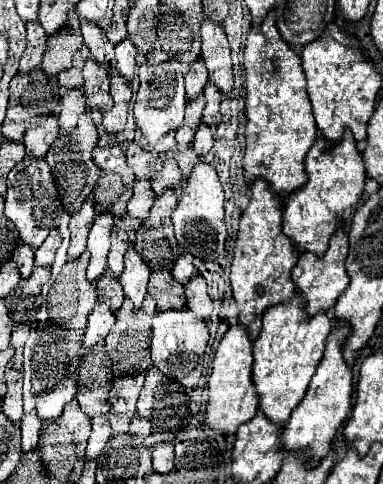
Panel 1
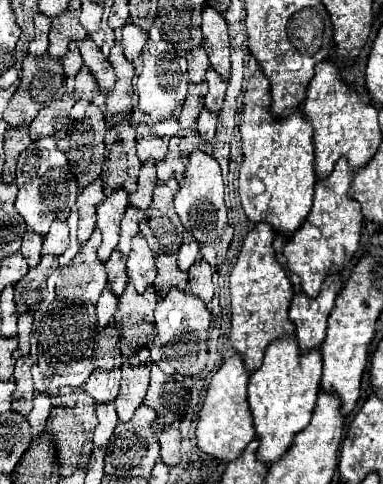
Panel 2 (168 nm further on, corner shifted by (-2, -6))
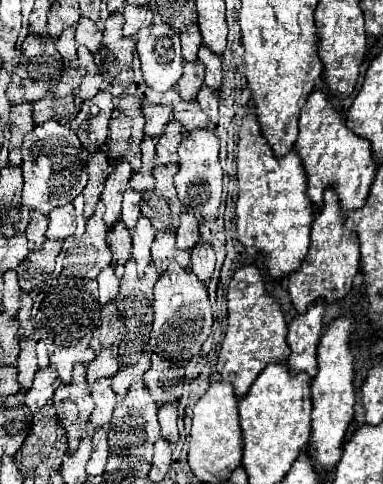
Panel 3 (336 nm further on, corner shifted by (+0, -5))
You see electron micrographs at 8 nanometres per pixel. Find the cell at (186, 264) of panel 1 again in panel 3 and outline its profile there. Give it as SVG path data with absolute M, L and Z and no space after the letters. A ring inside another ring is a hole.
M181 214L181 224L177 232L177 248L179 250L191 250L199 242L199 230L197 230L197 218L191 218L191 214Z

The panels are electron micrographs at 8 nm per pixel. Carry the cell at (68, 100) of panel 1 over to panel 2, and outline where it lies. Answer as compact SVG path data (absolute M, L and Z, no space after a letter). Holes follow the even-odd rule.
M83 67L75 77L74 98L76 102L73 111L71 111L71 117L81 119L87 105L92 103L97 93L99 93L99 87L95 77L91 75L91 71L87 67Z

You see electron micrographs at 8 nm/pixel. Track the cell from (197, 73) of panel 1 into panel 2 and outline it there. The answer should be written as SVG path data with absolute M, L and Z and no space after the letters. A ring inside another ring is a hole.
M193 47L187 53L187 65L189 65L189 79L193 83L201 83L205 79L205 71L209 67L209 59L203 47Z

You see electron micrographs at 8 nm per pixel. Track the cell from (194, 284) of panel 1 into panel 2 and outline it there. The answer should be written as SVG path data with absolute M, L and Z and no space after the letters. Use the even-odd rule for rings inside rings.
M199 259L189 267L189 289L193 295L201 297L205 303L209 303L213 299L211 267L205 259Z

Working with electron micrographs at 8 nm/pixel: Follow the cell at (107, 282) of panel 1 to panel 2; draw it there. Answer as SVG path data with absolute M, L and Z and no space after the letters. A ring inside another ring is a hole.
M115 249L111 253L111 259L105 261L105 269L109 273L109 281L107 287L115 291L115 295L119 297L127 285L127 271L125 271L125 257Z

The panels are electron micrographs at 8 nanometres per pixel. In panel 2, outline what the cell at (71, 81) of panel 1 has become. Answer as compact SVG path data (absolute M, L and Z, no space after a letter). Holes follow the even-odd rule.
M69 43L69 51L67 55L63 57L63 70L66 77L75 78L77 71L83 67L82 56L79 55L79 49L77 49L77 43Z

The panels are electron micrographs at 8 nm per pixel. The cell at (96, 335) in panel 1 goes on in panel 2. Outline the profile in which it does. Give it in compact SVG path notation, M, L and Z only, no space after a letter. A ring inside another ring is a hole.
M109 289L101 293L101 299L96 304L98 328L104 328L109 324L117 311L117 303L117 297Z

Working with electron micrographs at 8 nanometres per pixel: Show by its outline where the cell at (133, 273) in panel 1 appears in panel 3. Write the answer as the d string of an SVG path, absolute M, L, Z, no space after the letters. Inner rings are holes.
M139 218L135 230L131 232L131 238L133 238L133 248L131 248L131 256L135 260L135 264L139 268L145 268L149 262L151 262L151 244L153 244L153 238L155 238L155 230L151 228L149 220L147 218Z

